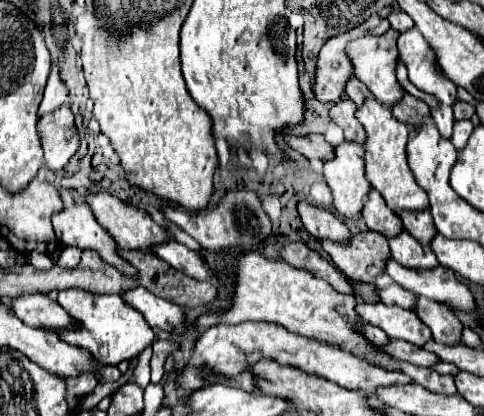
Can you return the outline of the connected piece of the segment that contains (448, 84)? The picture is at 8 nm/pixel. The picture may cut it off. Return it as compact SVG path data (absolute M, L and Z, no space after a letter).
M413 27L405 33L399 35L399 57L403 59L403 63L407 65L409 69L409 81L421 89L423 93L427 95L433 95L439 105L437 107L431 107L431 117L435 121L435 125L439 127L439 133L443 137L451 137L451 131L453 131L453 123L455 123L455 117L453 117L453 105L457 101L457 85L441 71L439 63L437 63L437 57L435 57L435 51L431 49L431 45L425 41L425 37Z

